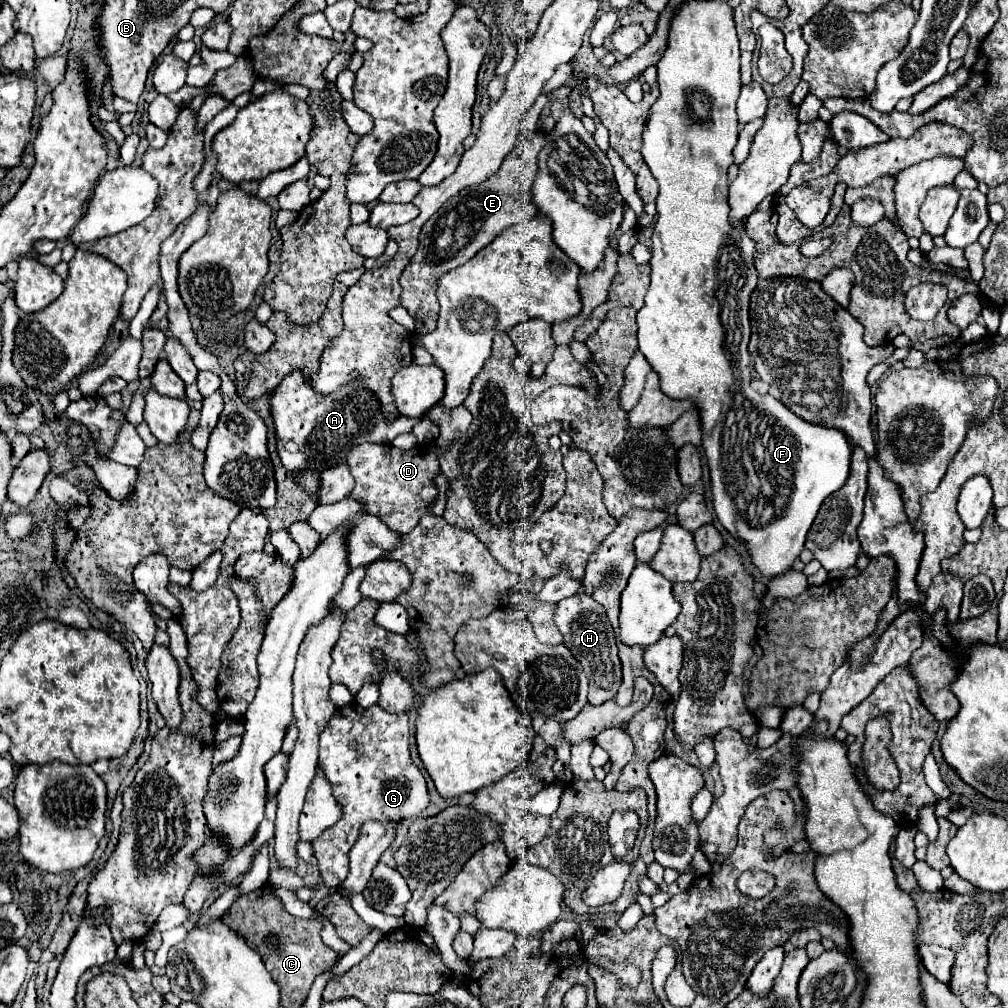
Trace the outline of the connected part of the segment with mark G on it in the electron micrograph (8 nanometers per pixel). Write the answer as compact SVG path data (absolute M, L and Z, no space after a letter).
M349 705L345 709L339 709L331 717L331 721L321 733L319 769L323 771L325 779L331 783L333 797L343 807L343 817L313 841L313 851L319 861L323 883L331 889L337 889L343 883L343 879L349 875L349 851L359 837L361 825L369 819L381 823L395 821L399 825L409 817L419 817L429 807L429 793L421 769L411 759L407 715L391 715L383 711L379 705L371 705L369 709L361 709L359 705Z

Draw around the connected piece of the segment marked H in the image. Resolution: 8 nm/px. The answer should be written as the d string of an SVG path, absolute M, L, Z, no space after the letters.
M577 593L575 597L567 597L557 603L555 623L565 637L563 643L569 647L569 651L575 655L575 659L583 665L583 671L587 671L589 703L601 705L609 699L615 699L615 695L621 687L621 661L617 655L613 627L605 615L603 605L599 605L587 593Z

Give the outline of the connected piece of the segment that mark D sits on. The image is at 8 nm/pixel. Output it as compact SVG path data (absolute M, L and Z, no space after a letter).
M435 405L431 411L437 411L437 421L441 427L441 435L431 447L413 447L411 451L397 449L393 445L371 445L363 443L355 447L347 455L347 465L351 469L351 475L355 477L355 489L351 491L351 497L355 497L359 503L363 503L363 509L371 515L379 517L387 527L409 533L419 523L419 519L429 513L429 505L437 499L439 489L433 485L433 477L439 473L439 455L441 451L447 451L451 443L455 443L463 433L469 429L473 417L471 413L461 405L455 407L455 411L445 411L443 407Z

